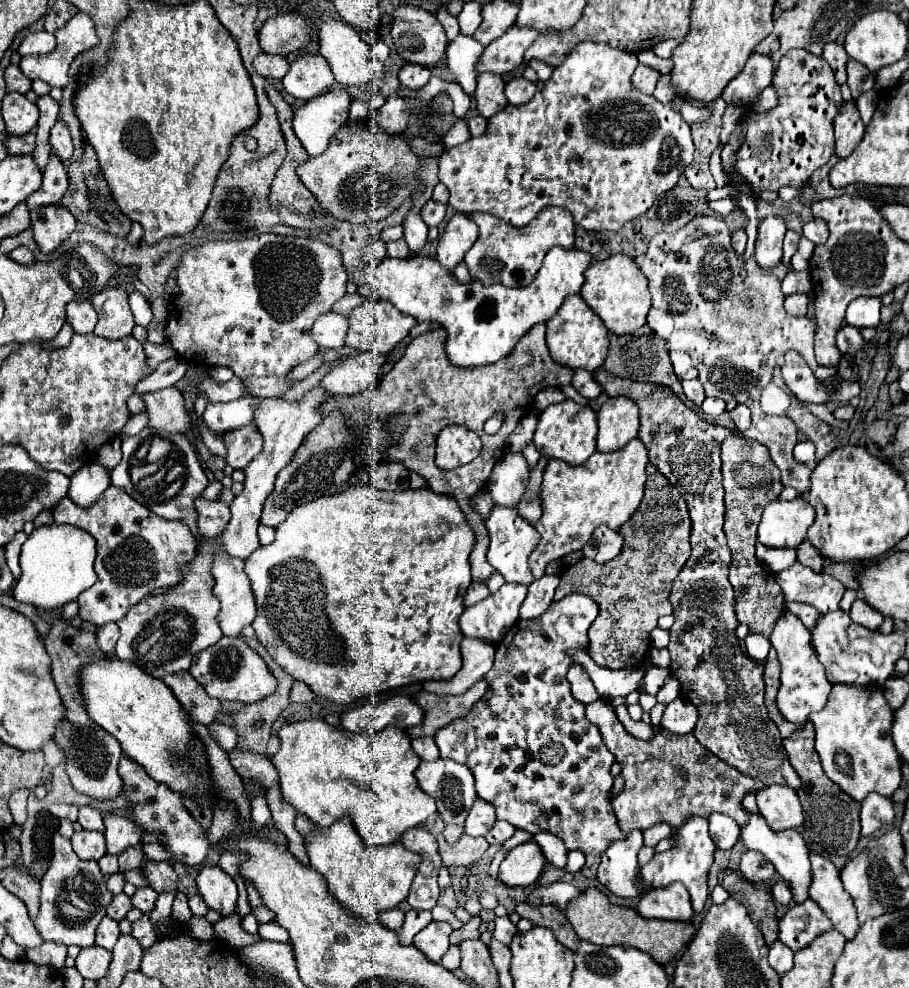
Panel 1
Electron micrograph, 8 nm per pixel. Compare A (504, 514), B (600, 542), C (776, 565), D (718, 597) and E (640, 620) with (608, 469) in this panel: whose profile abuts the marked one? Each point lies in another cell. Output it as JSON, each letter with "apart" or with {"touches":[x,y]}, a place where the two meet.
{"A":{"touches":[532,552]},"B":{"touches":[595,528]},"C":"apart","D":{"touches":[645,447]},"E":{"touches":[642,497]}}

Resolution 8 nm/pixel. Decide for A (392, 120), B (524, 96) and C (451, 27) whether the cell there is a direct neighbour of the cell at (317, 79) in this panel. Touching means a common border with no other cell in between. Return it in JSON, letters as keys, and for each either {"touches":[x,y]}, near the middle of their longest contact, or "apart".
{"A":"apart","B":"apart","C":"apart"}

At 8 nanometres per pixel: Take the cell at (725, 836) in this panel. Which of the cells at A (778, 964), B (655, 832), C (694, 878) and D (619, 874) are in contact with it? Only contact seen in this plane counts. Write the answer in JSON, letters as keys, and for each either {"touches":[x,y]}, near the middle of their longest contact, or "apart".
{"A":"apart","B":"apart","C":{"touches":[709,835]},"D":"apart"}

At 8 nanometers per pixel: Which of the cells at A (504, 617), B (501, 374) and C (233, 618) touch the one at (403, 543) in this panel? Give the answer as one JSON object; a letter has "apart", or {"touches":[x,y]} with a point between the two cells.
{"A":{"touches":[458,622]},"B":{"touches":[465,521]},"C":{"touches":[251,591]}}

